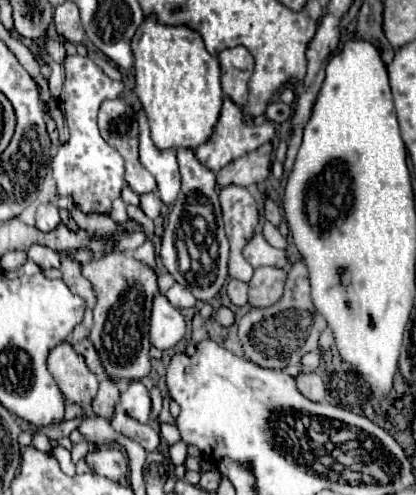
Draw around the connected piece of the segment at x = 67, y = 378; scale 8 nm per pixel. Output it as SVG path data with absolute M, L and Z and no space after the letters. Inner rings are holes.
M62 342L50 350L48 370L58 382L66 400L82 406L92 402L92 396L96 396L98 378L90 372L84 356L78 354L70 342Z

